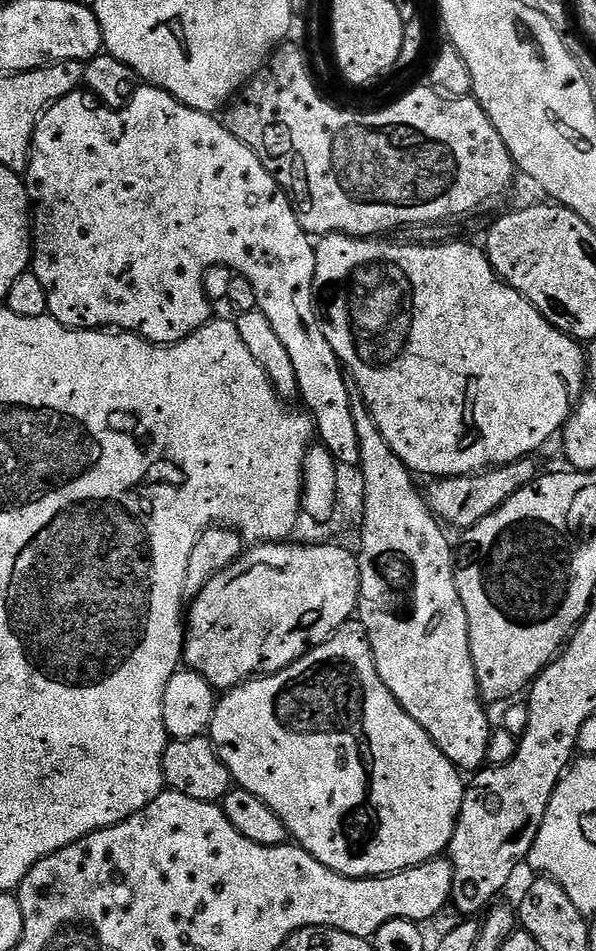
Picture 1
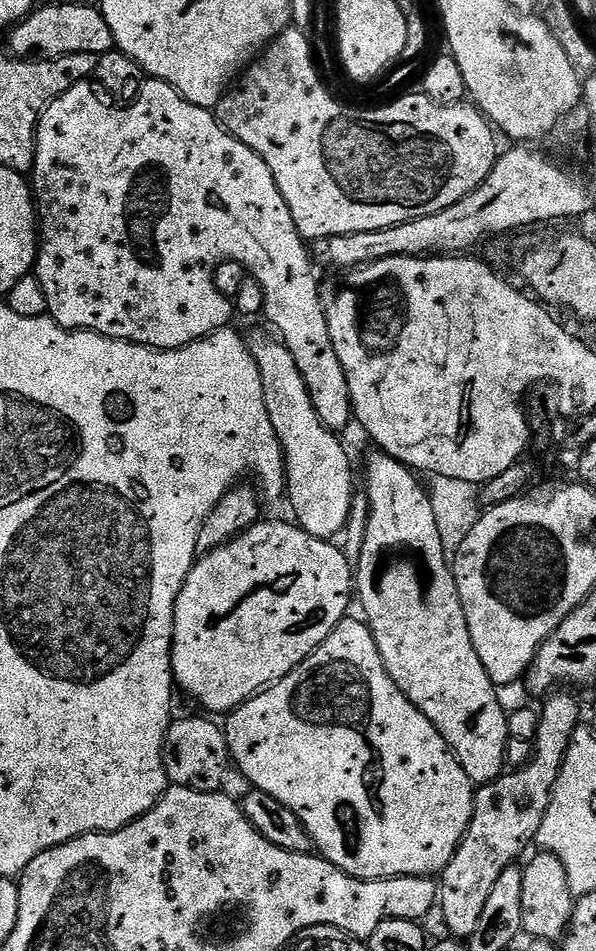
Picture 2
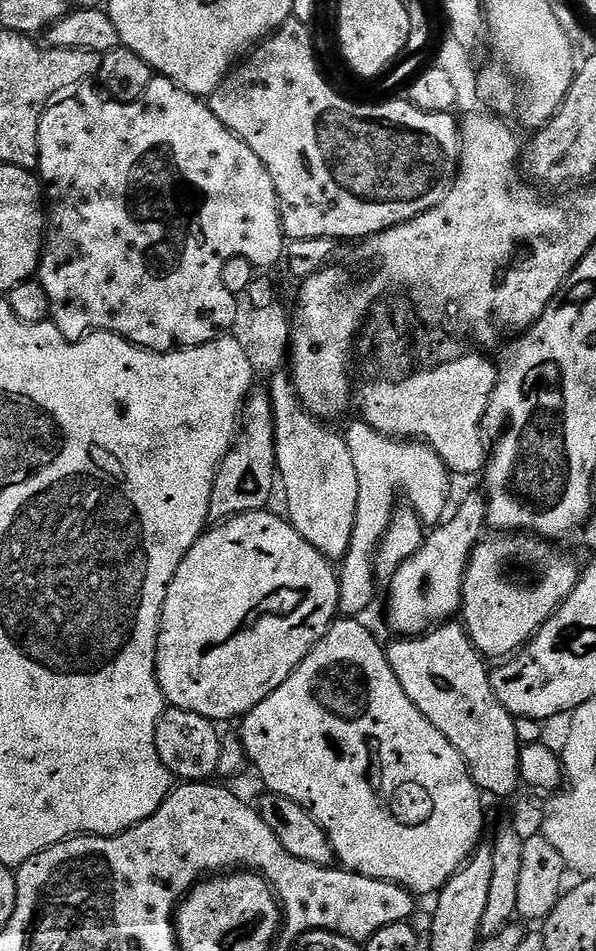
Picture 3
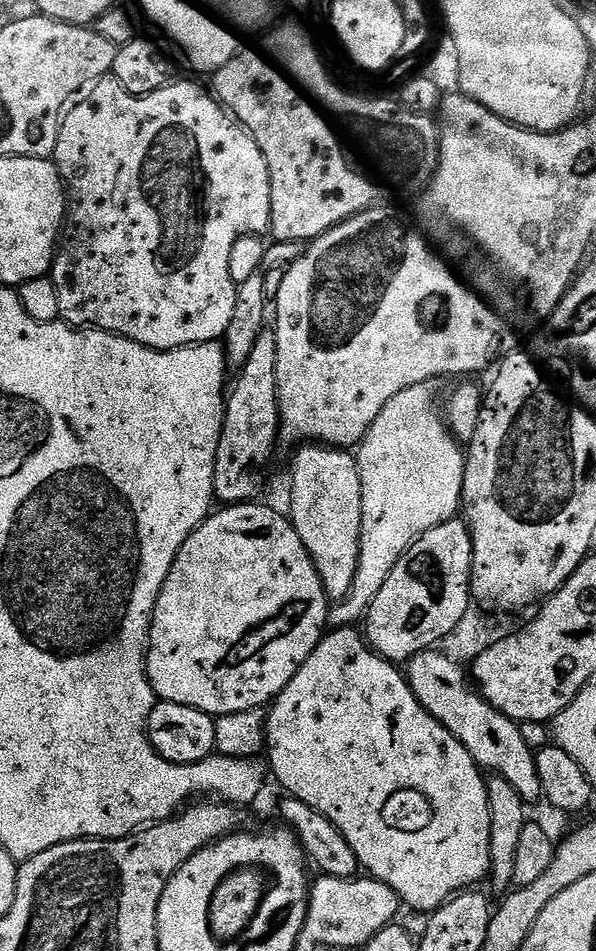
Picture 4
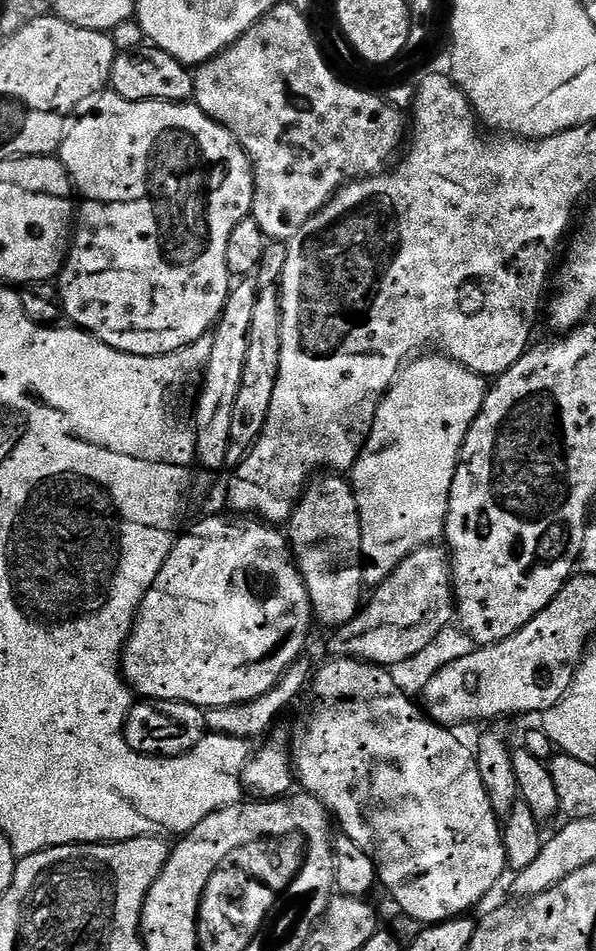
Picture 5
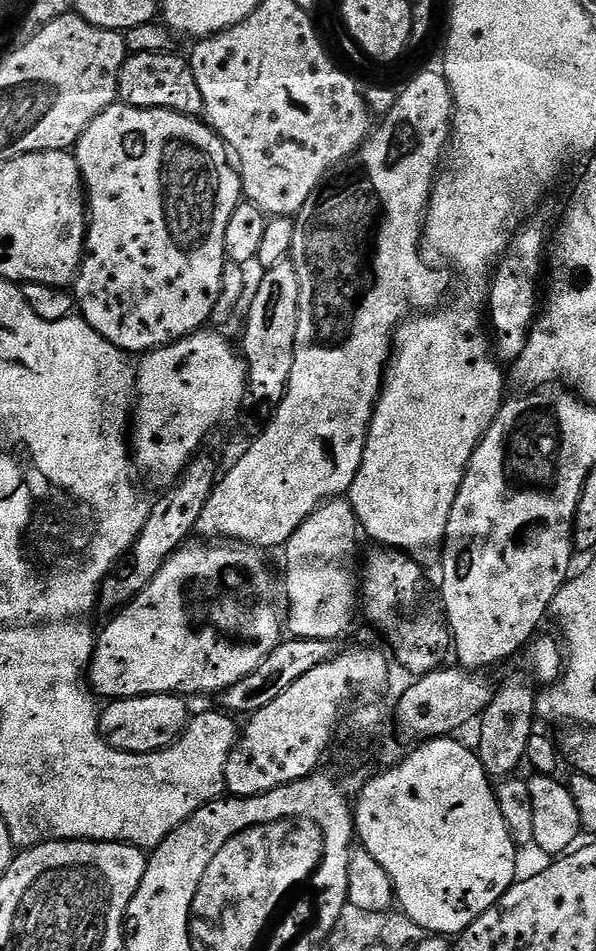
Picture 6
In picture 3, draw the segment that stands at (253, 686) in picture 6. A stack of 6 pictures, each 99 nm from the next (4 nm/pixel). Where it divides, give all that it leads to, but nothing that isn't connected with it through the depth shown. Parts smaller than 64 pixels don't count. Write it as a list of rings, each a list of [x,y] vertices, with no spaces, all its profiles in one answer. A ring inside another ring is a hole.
[[[483,491],[470,493],[456,514],[437,525],[424,544],[395,571],[388,582],[388,624],[402,638],[422,636],[453,619],[461,611],[465,570],[488,521],[488,499]]]

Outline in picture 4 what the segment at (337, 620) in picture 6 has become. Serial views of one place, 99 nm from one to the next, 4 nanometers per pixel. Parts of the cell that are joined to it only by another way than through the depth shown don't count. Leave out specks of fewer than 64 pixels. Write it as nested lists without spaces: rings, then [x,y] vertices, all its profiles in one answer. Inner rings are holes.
[[[300,446],[296,450],[290,519],[318,570],[318,578],[322,578],[329,601],[343,600],[350,582],[354,582],[362,530],[362,478],[358,478],[356,457],[351,451],[327,446]]]

